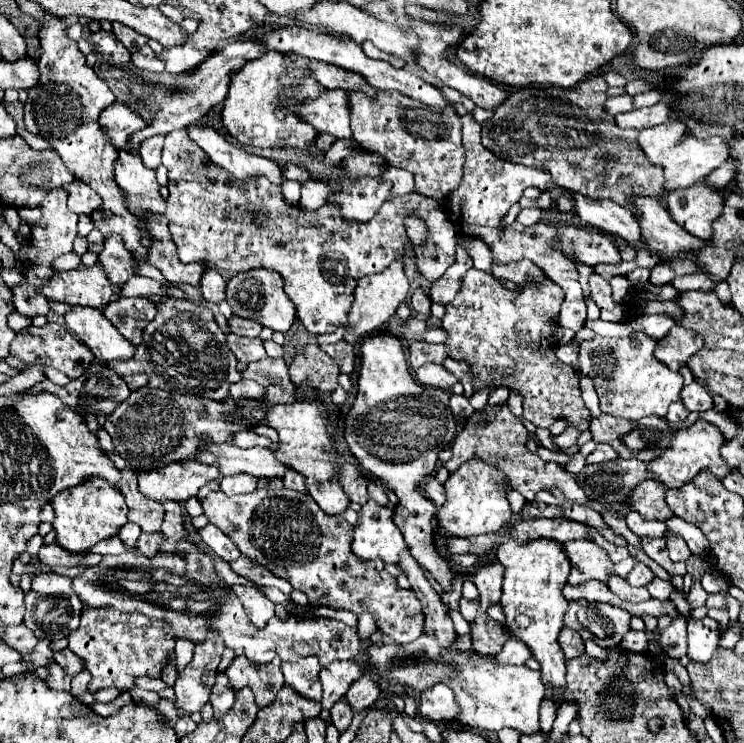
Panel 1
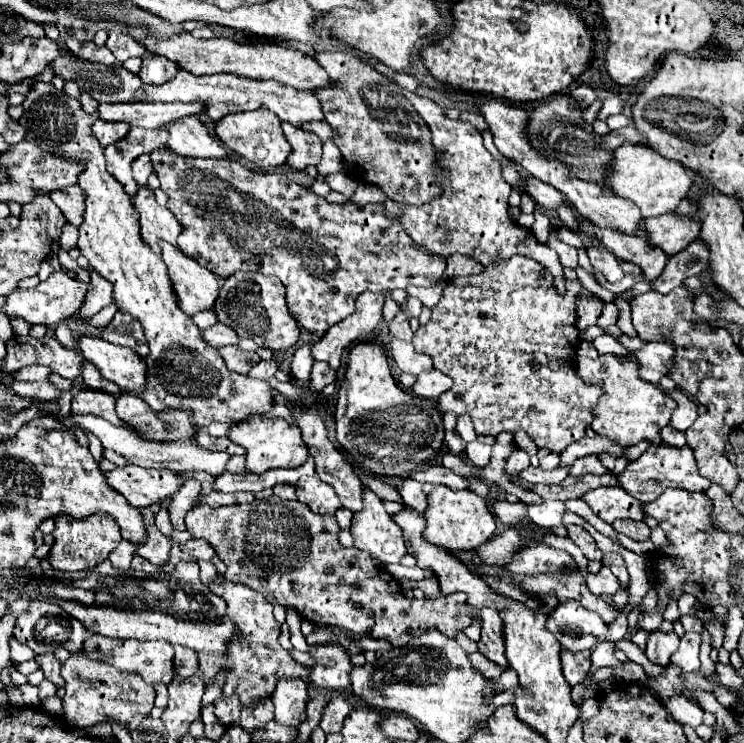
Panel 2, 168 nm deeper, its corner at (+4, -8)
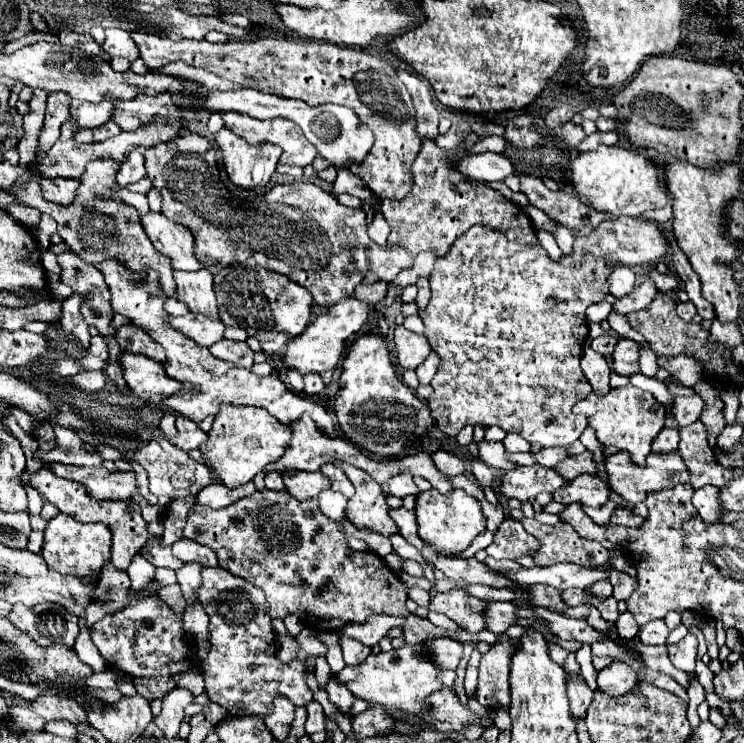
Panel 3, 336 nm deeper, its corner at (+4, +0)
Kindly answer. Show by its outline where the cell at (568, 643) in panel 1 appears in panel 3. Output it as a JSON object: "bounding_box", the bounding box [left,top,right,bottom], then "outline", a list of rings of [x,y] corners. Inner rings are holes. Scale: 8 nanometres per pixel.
{"bounding_box":[567,676,593,720],"outline":[[[581,676],[577,678],[567,678],[567,692],[569,692],[569,702],[571,702],[571,716],[573,720],[583,720],[587,714],[587,708],[591,704],[593,692],[589,686],[583,682]]]}

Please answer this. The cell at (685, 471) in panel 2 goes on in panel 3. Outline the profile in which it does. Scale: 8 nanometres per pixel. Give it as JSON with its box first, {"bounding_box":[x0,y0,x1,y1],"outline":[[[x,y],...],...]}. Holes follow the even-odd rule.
{"bounding_box":[605,452,689,504],"outline":[[[617,452],[605,460],[607,474],[609,474],[609,486],[613,492],[617,492],[621,498],[625,498],[631,504],[645,502],[645,494],[653,490],[663,490],[663,488],[673,488],[677,484],[687,484],[689,482],[689,470],[685,462],[681,460],[679,452],[671,454],[649,454],[647,456],[647,466],[639,468],[631,462],[627,452]]]}

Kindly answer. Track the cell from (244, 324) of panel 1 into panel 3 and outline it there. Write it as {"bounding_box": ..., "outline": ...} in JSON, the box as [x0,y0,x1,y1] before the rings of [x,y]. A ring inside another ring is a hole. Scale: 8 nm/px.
{"bounding_box":[167,314,223,346],"outline":[[[183,314],[177,318],[167,318],[167,324],[171,324],[177,332],[185,334],[187,338],[195,340],[199,346],[211,346],[223,338],[223,322],[207,318],[203,314]]]}

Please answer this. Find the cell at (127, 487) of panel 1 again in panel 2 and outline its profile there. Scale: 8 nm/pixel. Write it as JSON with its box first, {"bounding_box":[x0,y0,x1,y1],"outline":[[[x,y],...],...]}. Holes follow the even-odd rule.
{"bounding_box":[137,508,171,564],"outline":[[[141,508],[139,510],[143,514],[143,522],[147,524],[147,540],[143,544],[139,544],[137,554],[143,556],[145,560],[149,560],[151,564],[159,564],[165,562],[169,558],[169,550],[171,550],[171,542],[167,540],[167,536],[155,526],[155,514],[149,508]]]}

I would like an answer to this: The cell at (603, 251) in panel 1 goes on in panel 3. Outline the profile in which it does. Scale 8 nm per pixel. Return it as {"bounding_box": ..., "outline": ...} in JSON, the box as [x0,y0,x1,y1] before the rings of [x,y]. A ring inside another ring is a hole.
{"bounding_box":[609,266,635,298],"outline":[[[619,266],[613,270],[613,274],[609,276],[609,294],[615,296],[615,298],[621,298],[621,296],[627,296],[633,292],[635,288],[635,272],[627,266]]]}

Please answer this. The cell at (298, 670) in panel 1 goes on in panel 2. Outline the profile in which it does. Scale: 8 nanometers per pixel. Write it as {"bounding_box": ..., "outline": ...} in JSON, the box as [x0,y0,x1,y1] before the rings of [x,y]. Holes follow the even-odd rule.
{"bounding_box":[273,678,309,726],"outline":[[[299,678],[279,680],[273,692],[275,720],[289,726],[299,726],[305,716],[305,706],[309,700],[309,686]]]}

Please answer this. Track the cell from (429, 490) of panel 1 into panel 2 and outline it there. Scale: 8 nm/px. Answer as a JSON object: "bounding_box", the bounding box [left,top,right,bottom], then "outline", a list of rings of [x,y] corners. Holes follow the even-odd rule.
{"bounding_box":[399,478,427,514],"outline":[[[405,478],[401,482],[401,488],[399,488],[399,494],[403,498],[403,504],[407,504],[411,510],[419,512],[419,514],[425,514],[425,508],[427,508],[427,496],[423,492],[423,484],[417,482],[417,480],[411,480],[411,478]]]}

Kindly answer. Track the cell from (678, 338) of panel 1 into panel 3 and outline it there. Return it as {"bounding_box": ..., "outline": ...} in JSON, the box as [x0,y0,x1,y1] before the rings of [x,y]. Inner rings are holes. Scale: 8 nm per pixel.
{"bounding_box":[611,340,639,376],"outline":[[[619,340],[611,356],[613,356],[613,372],[617,372],[619,376],[637,374],[639,354],[637,354],[637,344],[633,340]]]}

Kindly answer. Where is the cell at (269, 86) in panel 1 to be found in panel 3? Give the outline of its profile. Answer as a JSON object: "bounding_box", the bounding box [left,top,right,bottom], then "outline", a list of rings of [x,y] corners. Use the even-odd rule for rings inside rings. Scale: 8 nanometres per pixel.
{"bounding_box":[215,128,281,190],"outline":[[[227,128],[215,138],[221,148],[223,168],[235,186],[243,190],[259,190],[271,180],[281,156],[279,146],[249,146],[243,138],[227,132]]]}

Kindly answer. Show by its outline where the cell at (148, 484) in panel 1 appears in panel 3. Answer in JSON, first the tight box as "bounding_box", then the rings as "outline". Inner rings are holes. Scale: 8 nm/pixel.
{"bounding_box":[51,462,137,500],"outline":[[[53,462],[51,470],[57,476],[83,484],[87,494],[95,500],[129,500],[131,492],[137,490],[133,472],[109,472],[105,466],[81,468],[61,462]]]}

